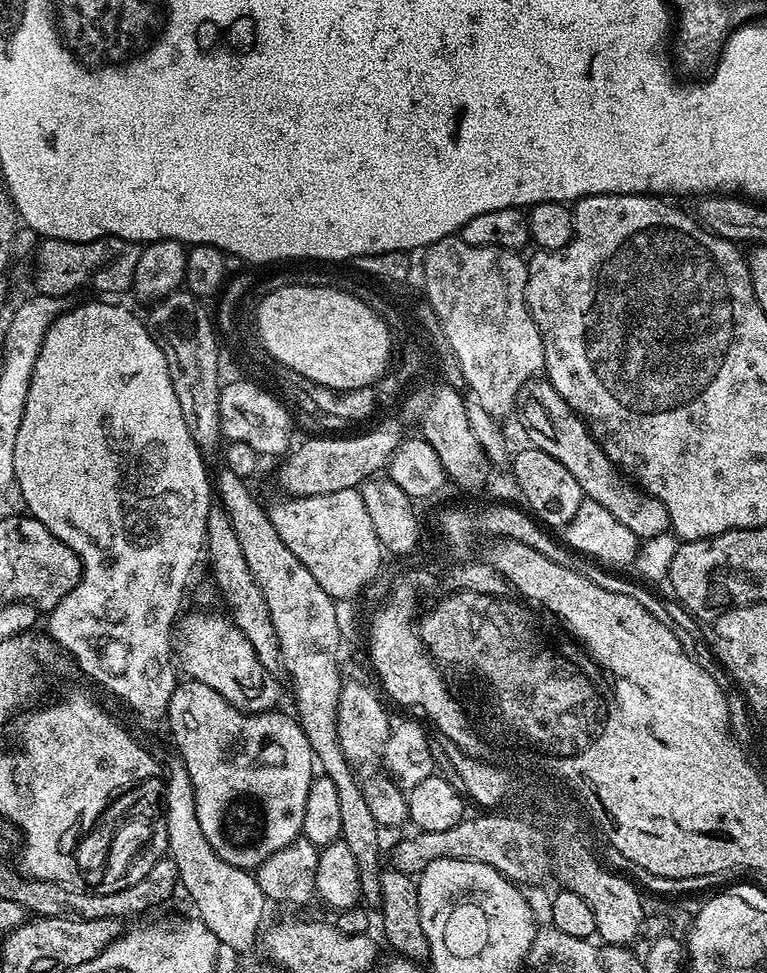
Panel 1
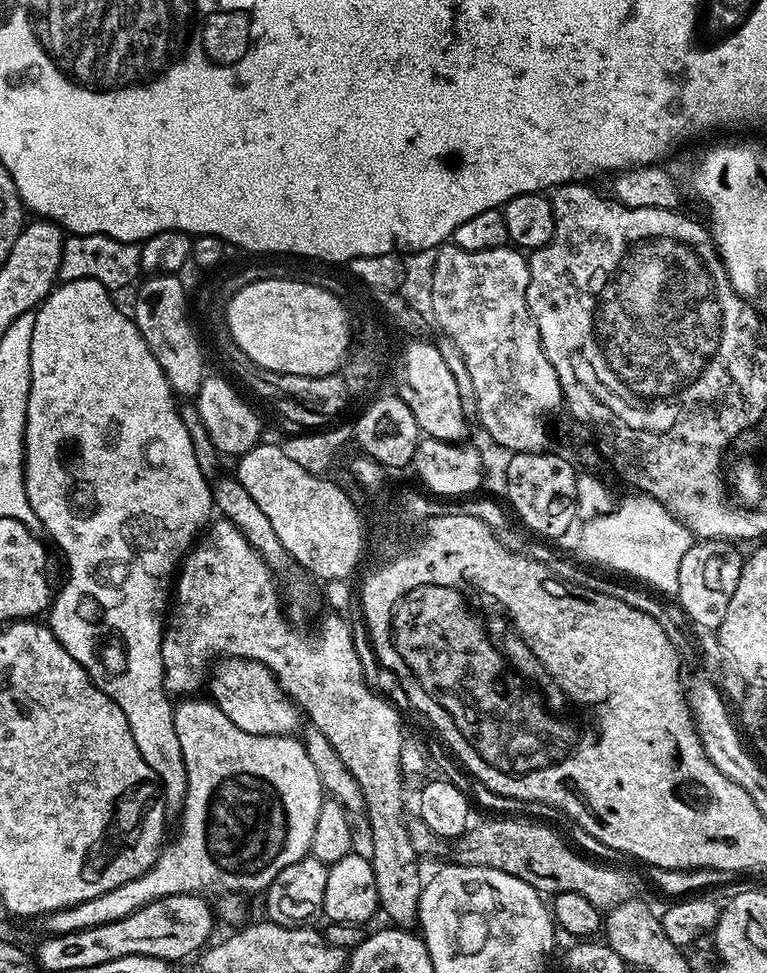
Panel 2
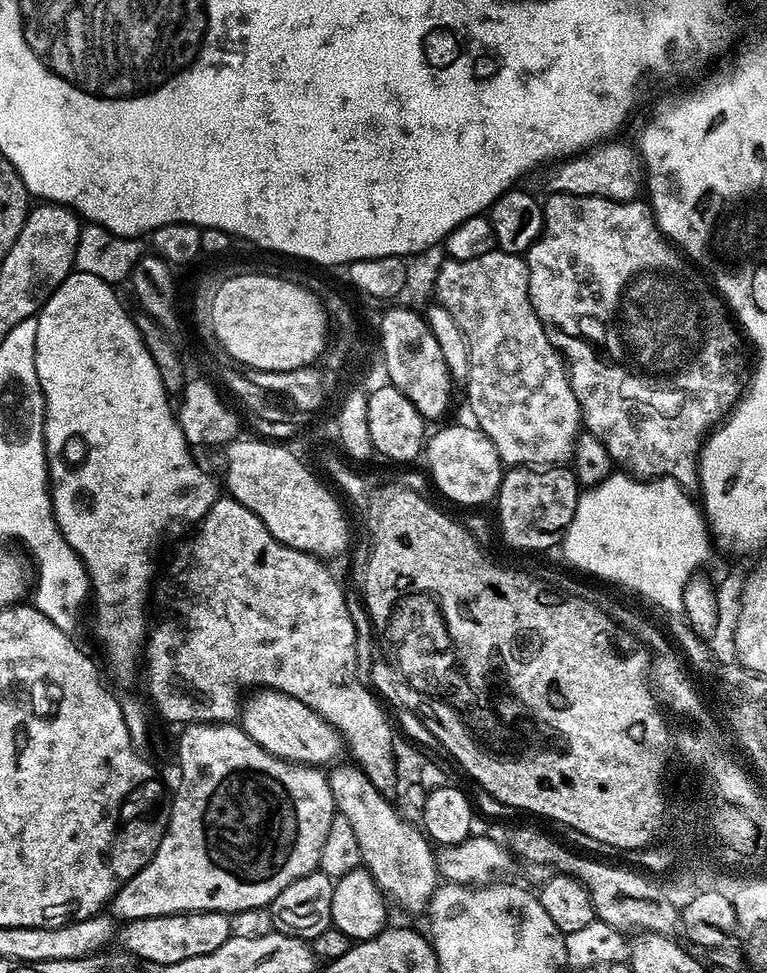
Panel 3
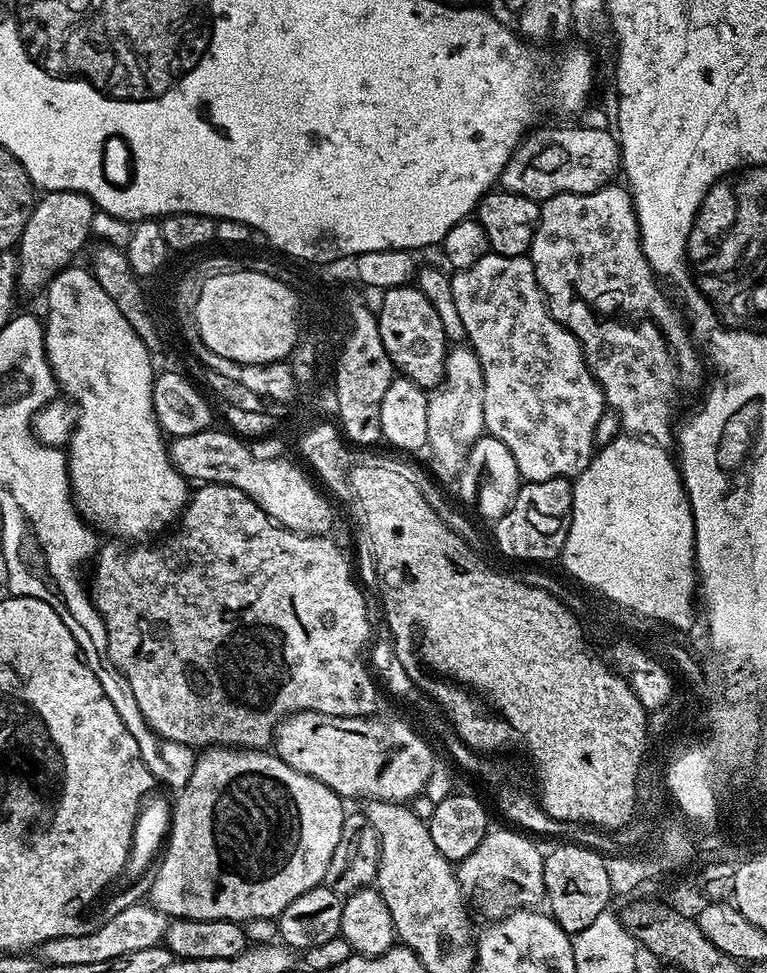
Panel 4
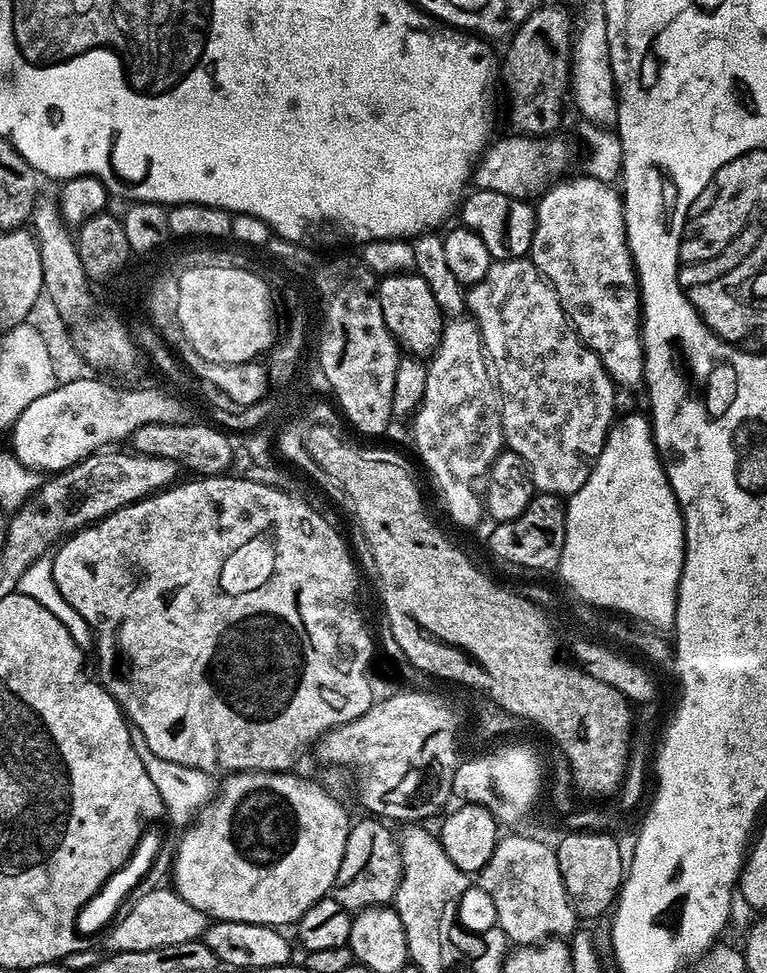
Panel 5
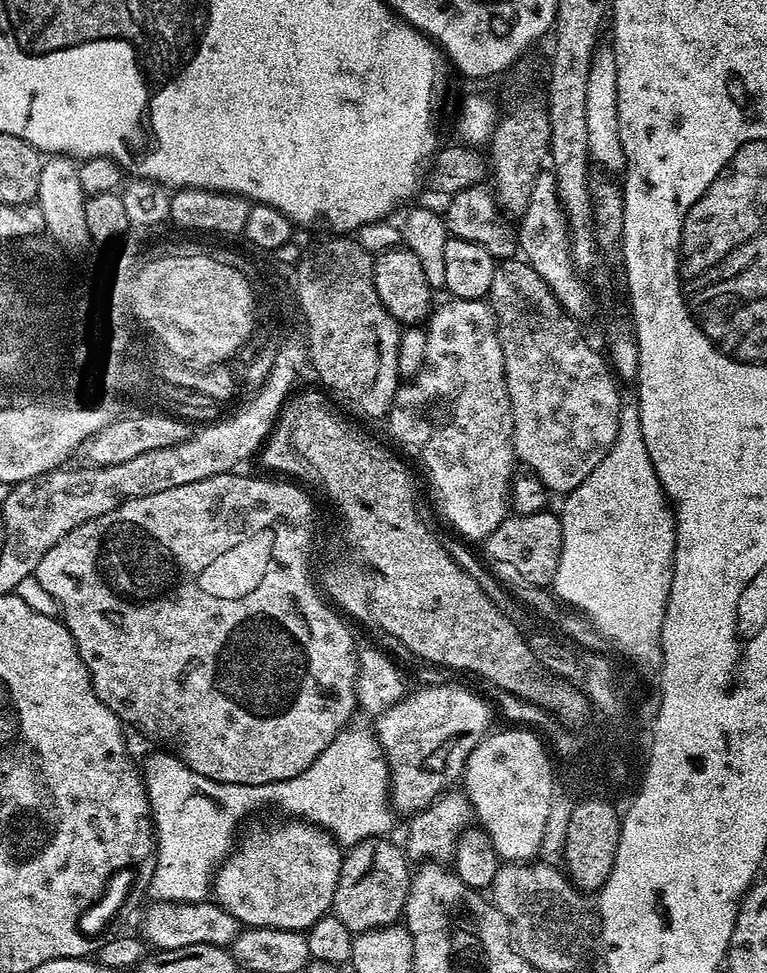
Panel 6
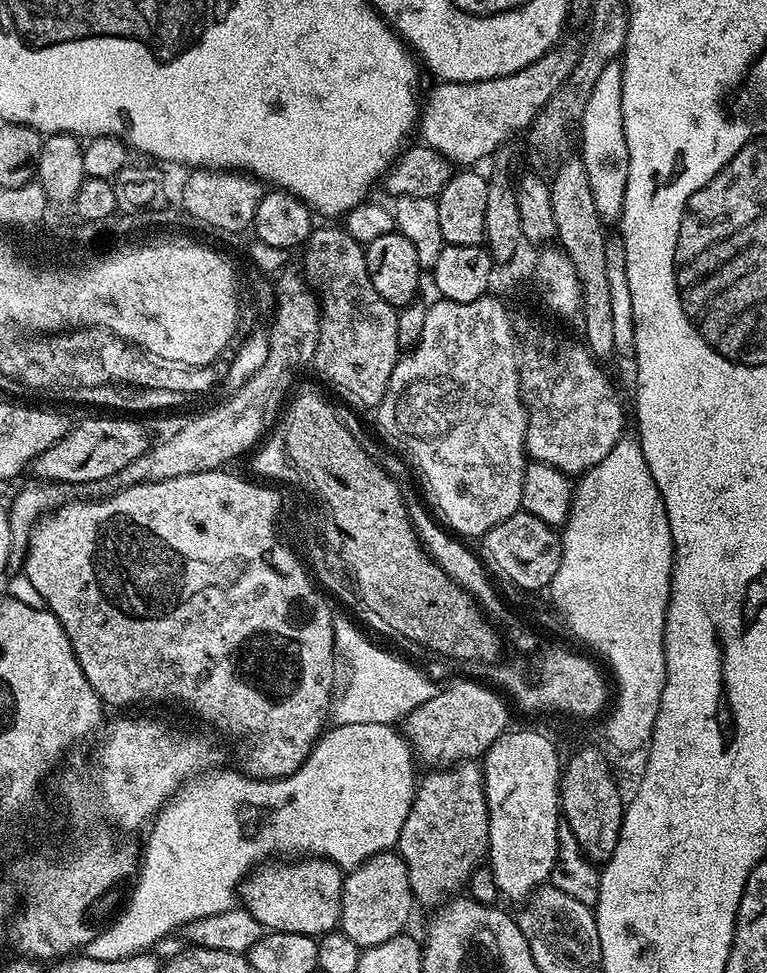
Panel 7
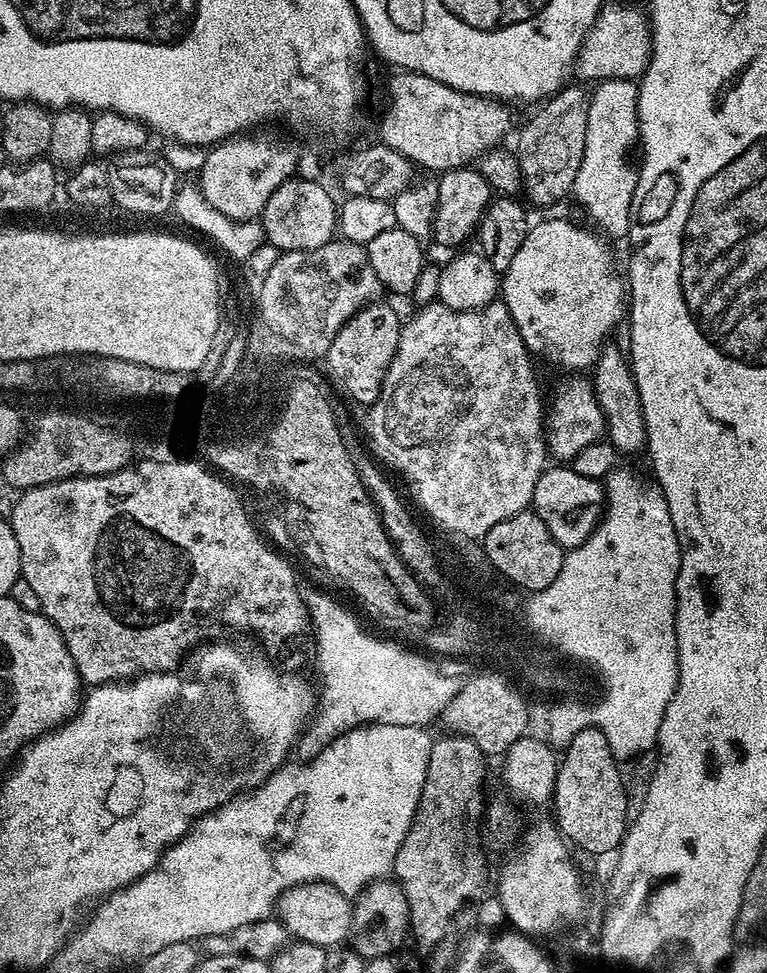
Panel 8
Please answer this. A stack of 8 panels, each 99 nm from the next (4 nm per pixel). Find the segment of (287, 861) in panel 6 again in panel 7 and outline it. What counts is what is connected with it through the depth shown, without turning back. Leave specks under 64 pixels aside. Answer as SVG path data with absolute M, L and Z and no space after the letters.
M296 858L291 862L272 862L249 872L238 889L238 896L244 911L258 918L265 930L319 938L340 923L344 878L345 873L332 860Z

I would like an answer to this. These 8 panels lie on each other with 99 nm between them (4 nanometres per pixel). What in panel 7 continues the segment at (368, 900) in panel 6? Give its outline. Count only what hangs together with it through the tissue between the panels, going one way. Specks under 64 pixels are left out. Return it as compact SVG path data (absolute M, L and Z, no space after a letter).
M392 850L380 852L345 875L338 928L346 934L346 938L350 938L350 942L357 944L361 950L382 946L382 942L390 942L390 938L401 935L407 929L404 927L407 926L408 919L412 916L412 908L414 909L414 897L403 858Z

